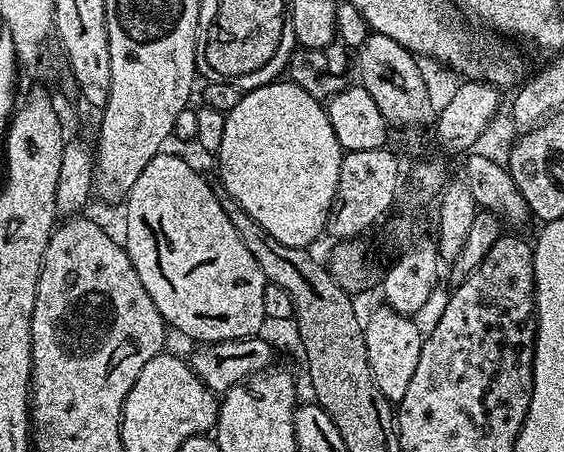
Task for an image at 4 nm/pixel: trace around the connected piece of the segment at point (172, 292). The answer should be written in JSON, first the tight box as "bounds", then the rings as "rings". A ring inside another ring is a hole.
{"bounds":[124,153,267,343],"rings":[[[159,153],[156,157],[152,157],[152,161],[148,161],[148,165],[144,165],[144,169],[136,177],[136,185],[132,185],[129,195],[124,200],[124,208],[126,207],[124,246],[128,257],[132,261],[136,273],[140,273],[140,281],[144,281],[144,289],[148,289],[148,297],[152,297],[156,309],[160,309],[164,321],[173,330],[175,327],[180,334],[187,335],[188,338],[194,339],[193,341],[198,343],[223,343],[229,339],[253,339],[261,332],[258,330],[261,329],[262,323],[267,322],[264,313],[264,289],[267,285],[264,273],[260,269],[260,265],[256,265],[256,257],[252,257],[252,253],[248,253],[248,245],[244,245],[244,241],[240,241],[240,233],[236,233],[236,225],[232,225],[232,221],[228,221],[228,213],[224,213],[224,205],[219,192],[217,190],[214,192],[210,188],[209,181],[188,160],[181,159],[178,155],[166,154]]]}

